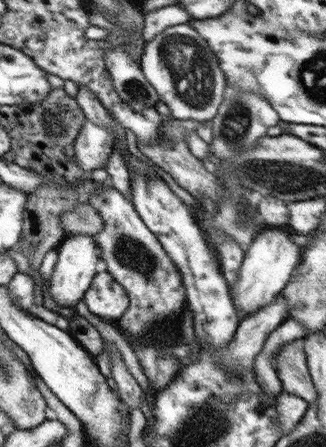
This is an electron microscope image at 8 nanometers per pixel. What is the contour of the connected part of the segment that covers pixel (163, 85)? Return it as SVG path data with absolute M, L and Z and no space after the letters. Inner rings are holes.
M191 24L167 25L159 35L146 42L140 68L147 81L158 93L160 101L163 101L171 110L174 119L205 122L216 116L218 107L224 98L224 89L227 86L226 75L220 68L219 60L207 41L199 35L199 32Z

